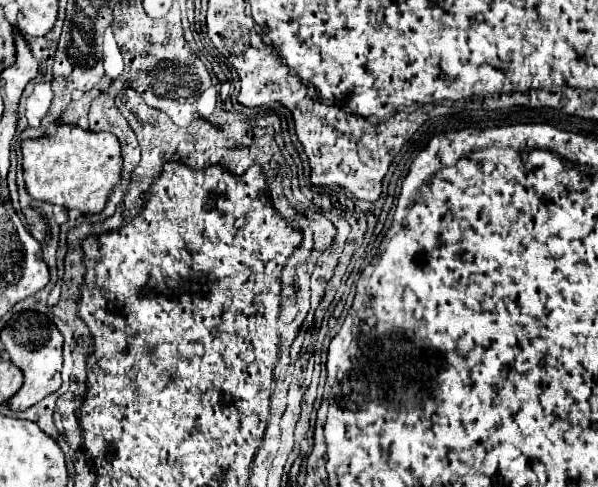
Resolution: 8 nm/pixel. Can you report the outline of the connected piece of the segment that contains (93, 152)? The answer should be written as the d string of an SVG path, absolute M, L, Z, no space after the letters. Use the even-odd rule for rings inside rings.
M59 124L59 128L49 136L23 140L21 152L27 192L37 200L67 210L79 210L81 214L99 214L121 180L121 146L117 136L111 132L89 132L79 126Z

